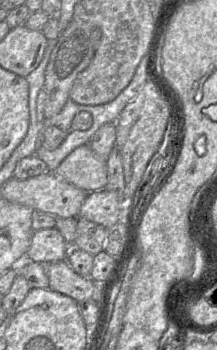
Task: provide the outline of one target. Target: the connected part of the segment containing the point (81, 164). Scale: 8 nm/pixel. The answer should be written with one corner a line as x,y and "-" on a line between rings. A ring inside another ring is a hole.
88,144
73,150
54,173
87,193
103,190
108,181
106,159
100,158

